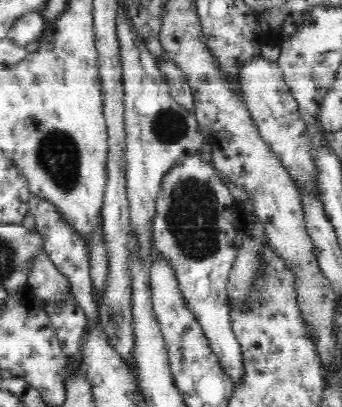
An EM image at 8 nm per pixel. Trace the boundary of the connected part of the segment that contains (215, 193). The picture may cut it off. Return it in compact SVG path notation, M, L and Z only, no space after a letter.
M196 154L180 157L161 181L156 216L152 219L151 255L170 260L186 306L196 316L224 374L236 389L244 383L245 357L231 328L227 298L227 281L237 252L236 230L232 225L234 203L228 186L220 180L212 163Z

